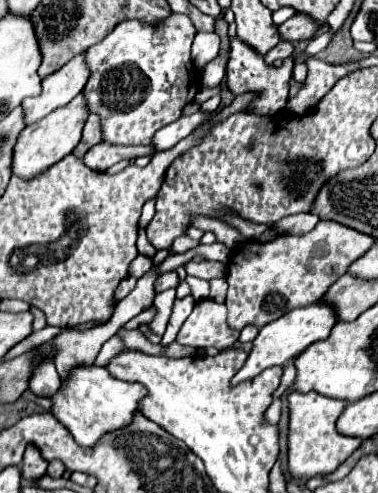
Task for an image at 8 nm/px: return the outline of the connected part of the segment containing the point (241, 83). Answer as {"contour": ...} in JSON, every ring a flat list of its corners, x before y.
{"contour":[[229,37,229,63,227,63,227,85,229,89,239,95,245,91,259,91,261,95,247,107,249,111,257,111,259,115,275,115,285,109,287,105,287,91,289,91,289,79,291,69,297,56,292,54,283,61,280,67,265,65,261,53,241,41,239,37]]}

